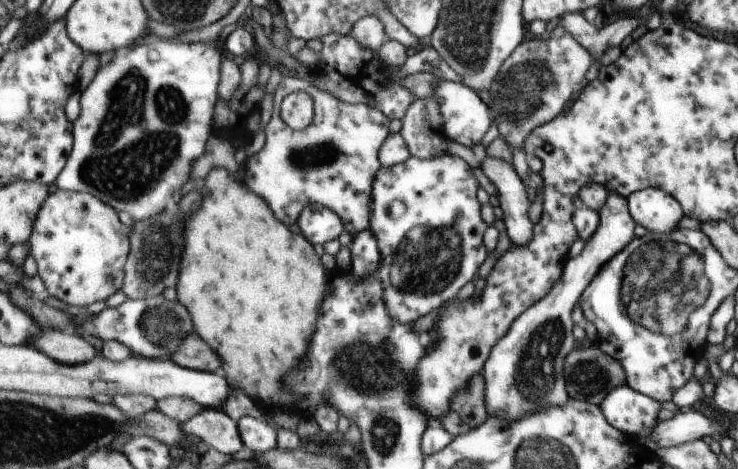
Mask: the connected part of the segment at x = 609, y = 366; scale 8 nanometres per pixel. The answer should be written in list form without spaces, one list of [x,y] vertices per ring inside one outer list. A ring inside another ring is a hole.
[[[594,344],[588,349],[574,348],[565,356],[563,362],[563,382],[569,399],[581,400],[599,407],[609,390],[625,385],[625,374],[616,359],[603,354]]]

